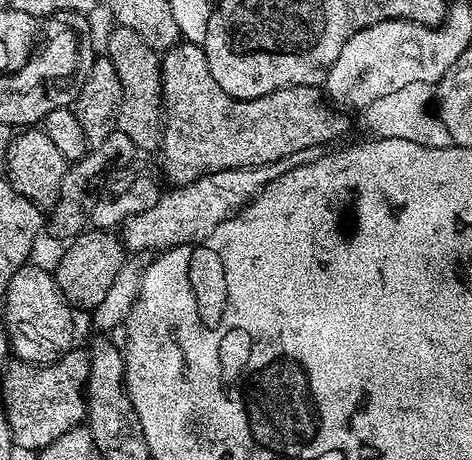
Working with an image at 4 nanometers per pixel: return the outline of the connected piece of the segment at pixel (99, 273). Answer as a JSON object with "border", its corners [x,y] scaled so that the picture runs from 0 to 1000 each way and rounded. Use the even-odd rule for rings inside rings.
{"border":[[[182,498],[144,530],[146,537],[129,554],[129,565],[117,578],[121,626],[129,643],[157,670],[182,667],[195,672],[227,646],[244,600],[269,567],[269,539],[246,509],[203,498]]]}

